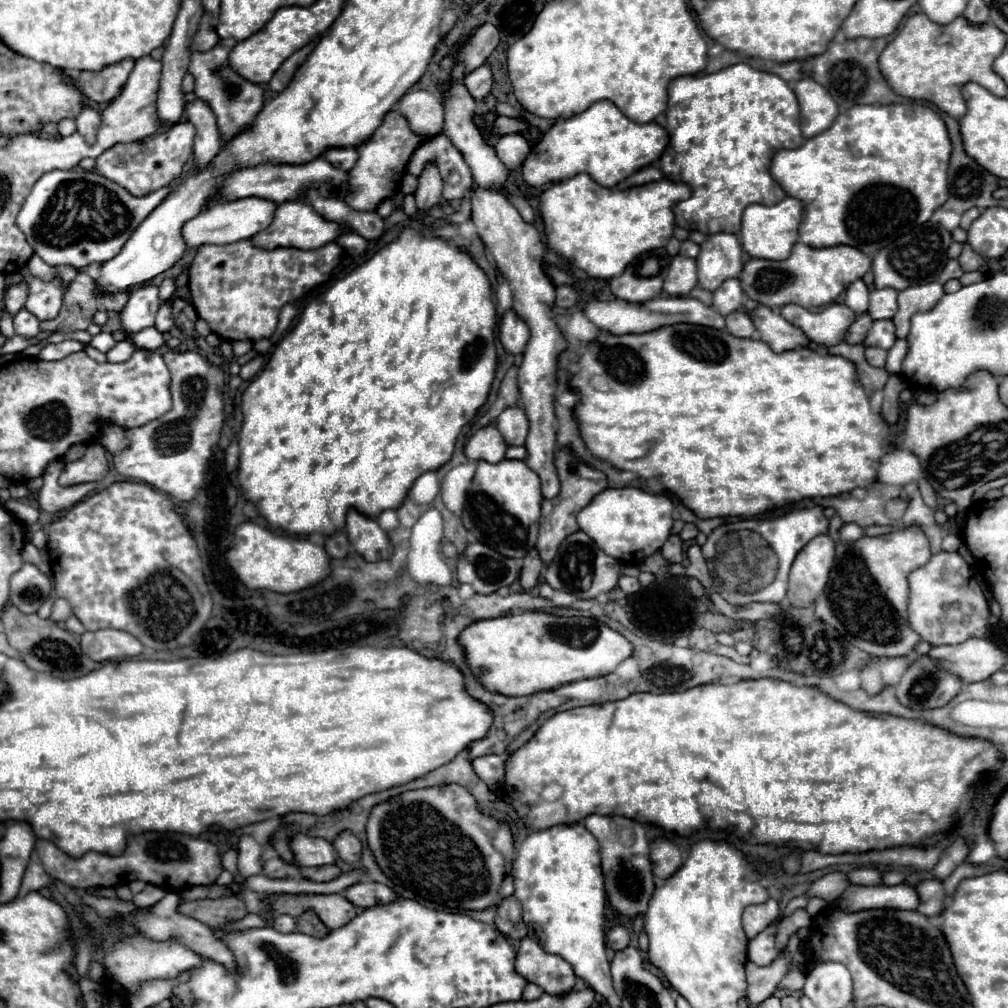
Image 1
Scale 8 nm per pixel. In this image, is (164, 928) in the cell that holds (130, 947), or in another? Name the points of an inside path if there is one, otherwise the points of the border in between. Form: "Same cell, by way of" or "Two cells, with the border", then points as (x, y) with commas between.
Two cells, with the border (137, 933), (143, 934), (154, 942), (175, 940), (186, 946), (186, 948), (193, 950), (196, 954), (201, 955), (201, 957)

